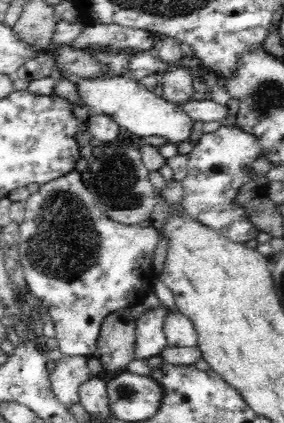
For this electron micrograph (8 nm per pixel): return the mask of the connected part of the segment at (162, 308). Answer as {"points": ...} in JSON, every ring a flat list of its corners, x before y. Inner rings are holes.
{"points":[[160,303,156,309,146,309,144,313,138,317,135,337,136,349,134,349,135,359,143,359,146,361,149,357,158,356,160,351,168,347,163,325,169,313,169,310,166,309,166,305]]}

